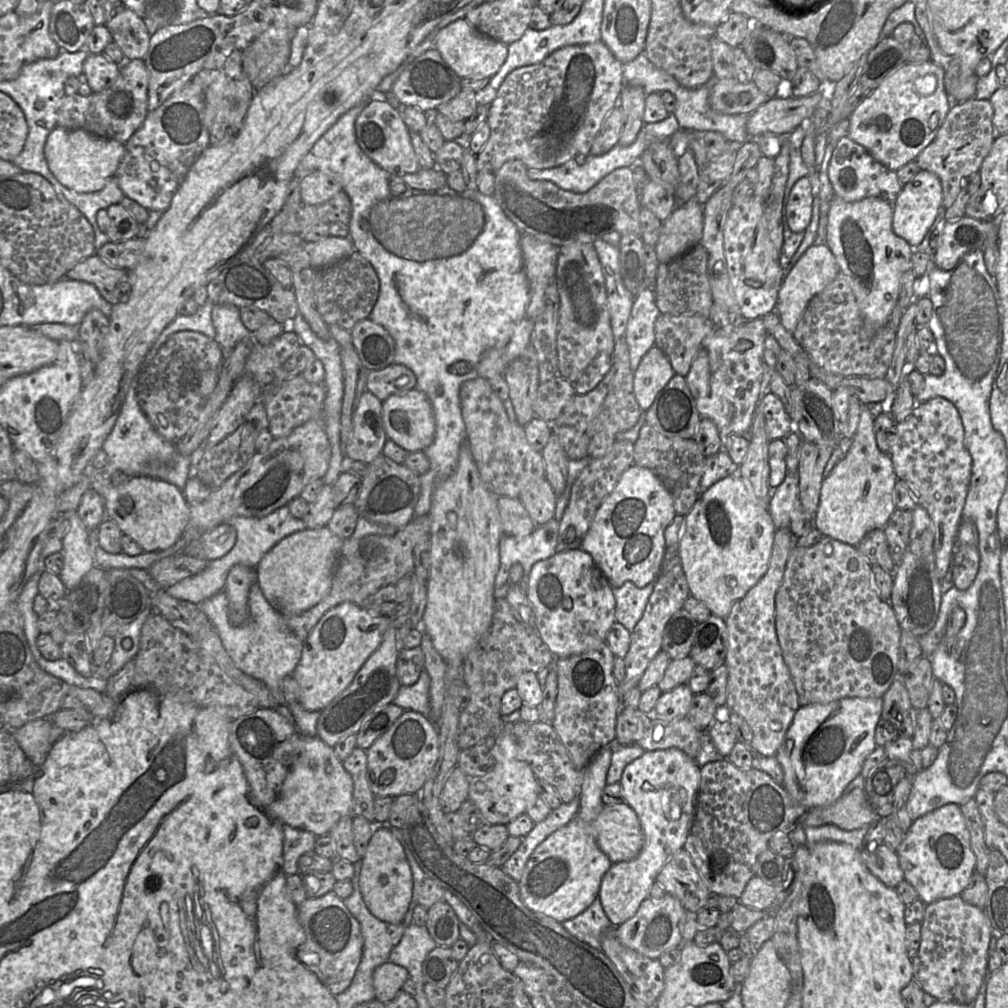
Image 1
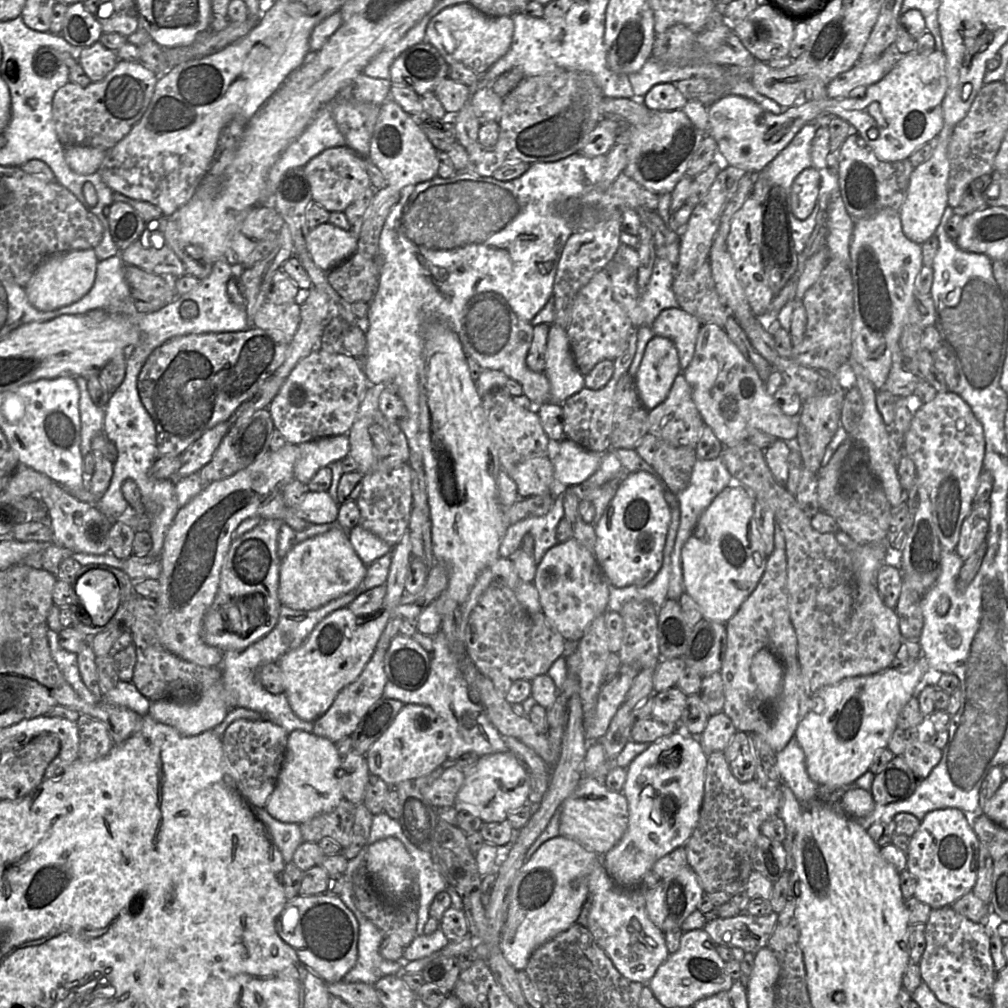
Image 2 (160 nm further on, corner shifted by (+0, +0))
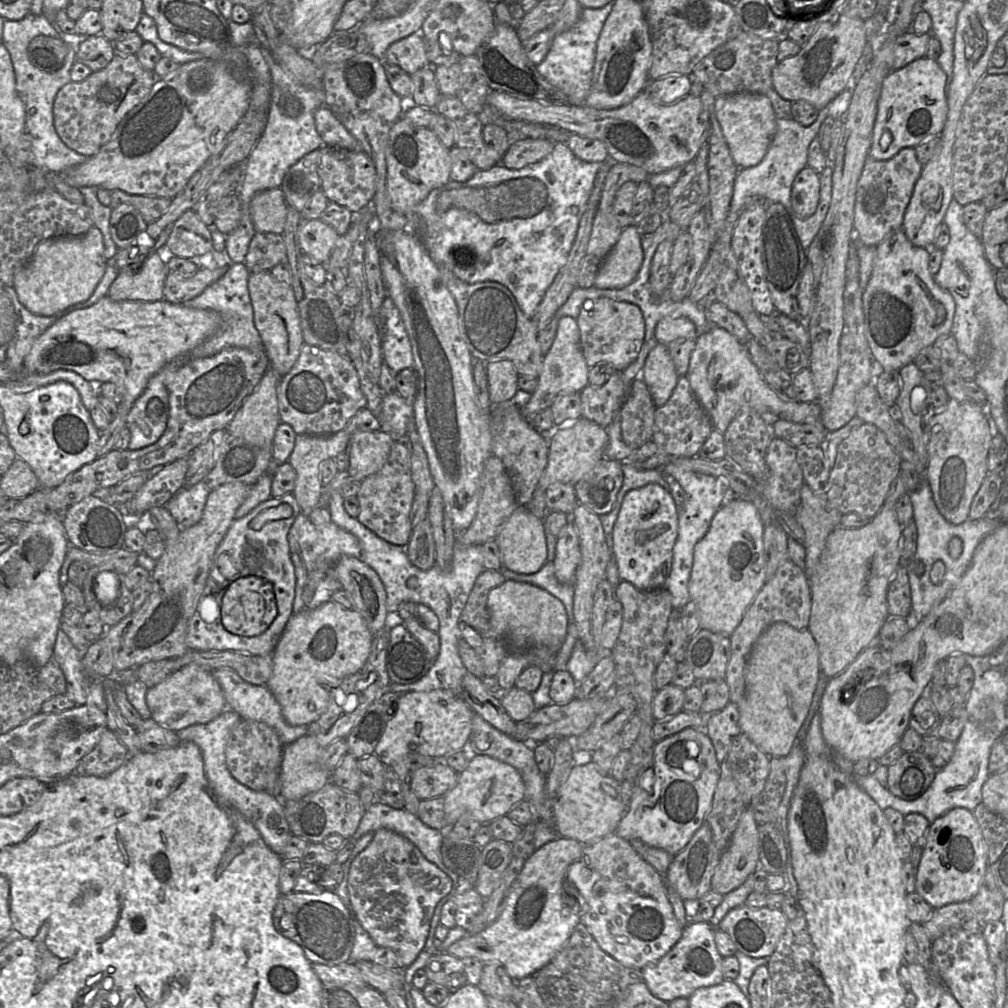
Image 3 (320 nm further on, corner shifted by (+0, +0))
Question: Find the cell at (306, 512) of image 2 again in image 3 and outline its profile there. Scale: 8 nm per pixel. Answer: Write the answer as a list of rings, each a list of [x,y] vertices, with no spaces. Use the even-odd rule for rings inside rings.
[[[293,493],[280,498],[271,497],[253,508],[247,515],[234,519],[217,547],[213,565],[197,607],[189,619],[186,645],[189,650],[239,651],[252,655],[272,655],[286,624],[293,614],[296,574],[290,556],[288,532],[302,510]],[[257,576],[273,584],[278,614],[273,623],[260,635],[244,637],[230,633],[221,620],[221,604],[228,586],[239,578]]]

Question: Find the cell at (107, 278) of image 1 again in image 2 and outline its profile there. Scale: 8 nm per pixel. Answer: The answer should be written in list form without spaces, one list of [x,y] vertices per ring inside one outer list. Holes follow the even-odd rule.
[[[127,265],[124,275],[138,313],[157,311],[178,296],[173,278],[175,276],[158,276]]]

